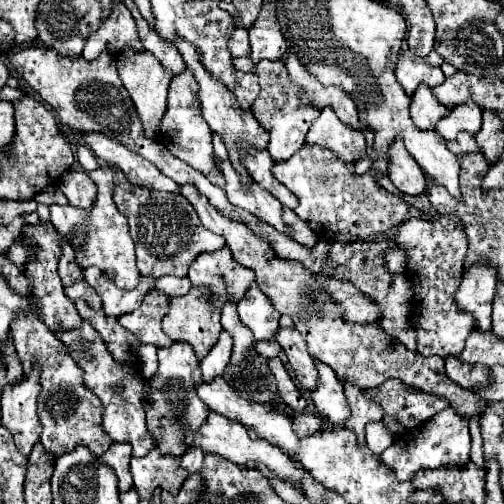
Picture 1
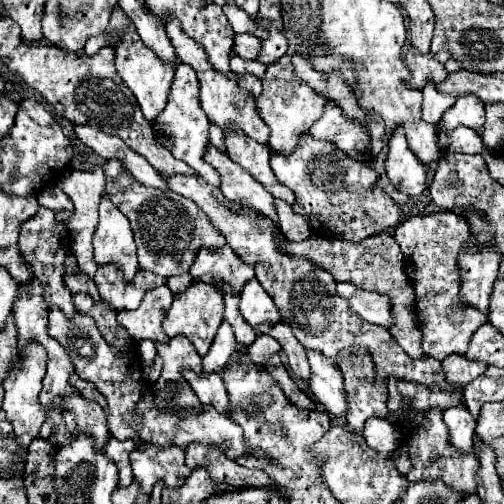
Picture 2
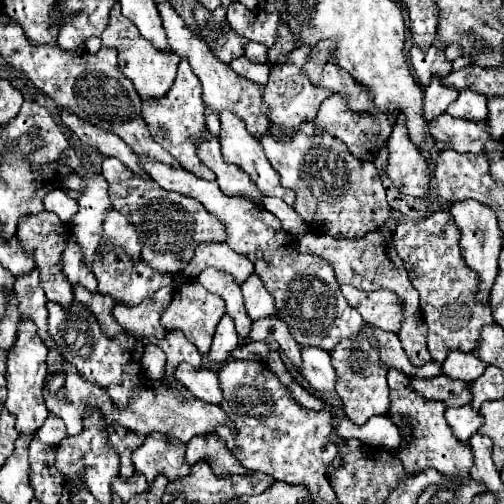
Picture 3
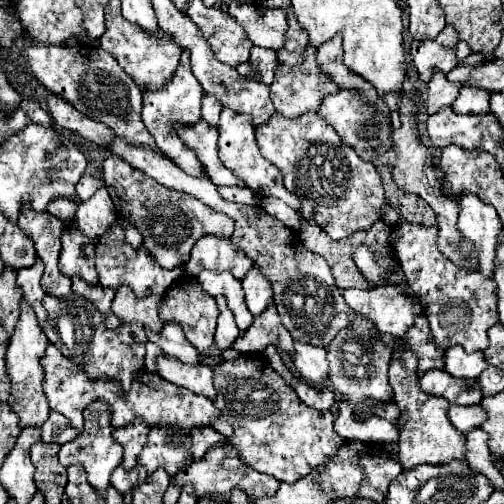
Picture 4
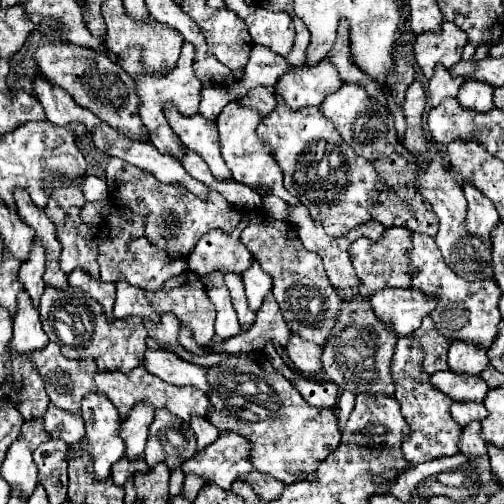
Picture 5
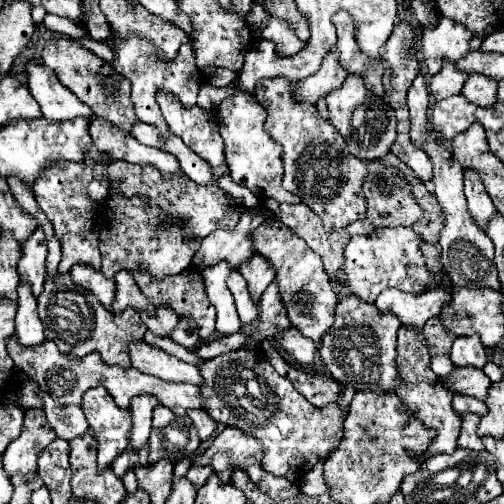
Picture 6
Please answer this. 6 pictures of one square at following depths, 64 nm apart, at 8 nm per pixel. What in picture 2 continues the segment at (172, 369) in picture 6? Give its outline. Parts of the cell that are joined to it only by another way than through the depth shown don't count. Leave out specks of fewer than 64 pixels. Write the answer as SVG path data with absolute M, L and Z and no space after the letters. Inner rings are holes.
M184 370L182 376L188 380L188 384L192 386L192 390L196 392L196 396L200 398L202 404L210 404L218 412L226 414L226 408L230 406L230 400L228 400L228 392L224 388L224 382L222 382L220 374L212 374L212 376L200 374L198 376L196 372Z

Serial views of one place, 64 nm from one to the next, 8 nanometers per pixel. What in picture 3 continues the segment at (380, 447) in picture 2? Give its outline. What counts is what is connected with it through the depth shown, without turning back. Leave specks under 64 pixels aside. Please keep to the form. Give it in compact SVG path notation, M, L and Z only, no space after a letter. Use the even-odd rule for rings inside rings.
M344 416L340 420L340 424L336 426L336 432L340 432L340 436L344 436L348 440L356 438L364 444L380 446L384 450L396 450L400 444L398 428L394 426L394 422L388 416L372 416L362 426L352 424L352 420L348 420L348 416Z

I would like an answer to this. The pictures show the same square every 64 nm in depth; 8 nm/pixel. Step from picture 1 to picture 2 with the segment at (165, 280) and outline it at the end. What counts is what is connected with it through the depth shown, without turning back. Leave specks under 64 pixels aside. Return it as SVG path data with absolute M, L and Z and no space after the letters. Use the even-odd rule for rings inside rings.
M180 274L180 276L172 276L172 278L168 278L168 288L172 290L172 294L174 296L178 296L178 294L182 294L190 284L192 284L192 276L190 274Z

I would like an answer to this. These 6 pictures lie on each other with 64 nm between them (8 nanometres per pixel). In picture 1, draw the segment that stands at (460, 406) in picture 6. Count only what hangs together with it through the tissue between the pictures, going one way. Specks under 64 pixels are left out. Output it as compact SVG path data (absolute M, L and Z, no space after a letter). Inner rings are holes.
M444 408L436 416L432 416L422 430L416 430L412 436L396 440L390 448L386 448L380 458L394 468L398 480L410 480L422 468L438 468L442 464L464 466L470 460L470 432L468 420L464 416L456 416L452 408Z

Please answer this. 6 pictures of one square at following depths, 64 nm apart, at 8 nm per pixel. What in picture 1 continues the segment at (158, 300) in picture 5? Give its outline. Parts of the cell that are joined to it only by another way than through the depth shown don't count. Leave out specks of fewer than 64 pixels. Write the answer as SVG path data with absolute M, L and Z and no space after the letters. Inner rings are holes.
M192 286L190 292L186 296L180 296L180 298L172 298L170 300L170 310L168 314L164 316L162 320L162 330L172 338L172 340L180 340L180 342L188 342L198 360L202 360L210 348L216 344L218 336L220 336L220 330L222 330L222 324L220 324L220 310L214 308L212 300L210 300L210 292L208 288L196 288Z

